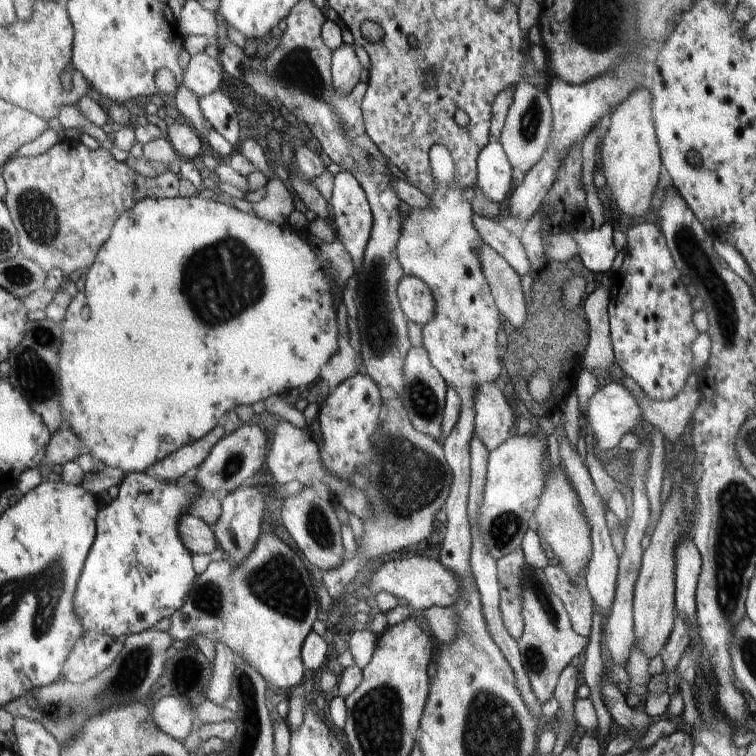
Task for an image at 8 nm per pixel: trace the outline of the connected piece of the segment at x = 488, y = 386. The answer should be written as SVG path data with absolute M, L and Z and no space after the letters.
M482 383L475 392L475 435L493 451L498 448L508 437L514 433L517 413L510 409L506 397L495 383Z

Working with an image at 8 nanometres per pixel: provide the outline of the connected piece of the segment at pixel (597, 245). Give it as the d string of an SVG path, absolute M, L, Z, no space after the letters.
M605 222L599 230L592 228L590 232L586 232L581 226L569 227L568 230L578 245L578 255L583 265L600 276L610 271L616 253L619 251L620 246L612 240L614 229L613 224Z

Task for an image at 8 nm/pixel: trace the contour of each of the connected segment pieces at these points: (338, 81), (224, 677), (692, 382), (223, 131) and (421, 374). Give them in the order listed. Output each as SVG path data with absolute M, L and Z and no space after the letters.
M342 43L331 58L331 75L334 88L339 95L347 95L360 82L362 65L356 57L354 44Z
M215 643L215 651L213 673L205 690L204 699L224 707L224 703L231 696L236 656L224 643Z
M695 374L690 376L687 380L686 386L682 389L682 392L679 395L676 395L673 399L669 401L655 401L652 400L643 390L642 387L635 381L631 379L628 375L622 375L621 381L622 385L626 387L629 391L634 393L634 396L637 398L640 409L643 412L643 418L645 422L648 422L650 425L658 428L662 432L664 442L667 444L668 449L669 443L678 442L678 438L684 434L688 422L693 417L693 412L696 410L696 407L699 405L702 394L699 390L698 380Z
M214 91L199 97L199 105L205 119L212 125L212 129L220 136L224 136L234 147L241 143L237 110L222 91Z
M412 347L405 358L403 368L405 376L405 387L403 388L400 400L407 412L410 422L414 428L425 435L431 436L439 443L444 442L441 438L441 426L443 423L443 410L445 409L445 398L447 397L447 384L442 375L432 366L426 349Z

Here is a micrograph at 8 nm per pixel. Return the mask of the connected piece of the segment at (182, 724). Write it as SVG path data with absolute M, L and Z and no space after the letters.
M172 696L162 698L151 710L151 713L158 728L161 728L166 734L180 742L190 736L192 722L197 717L192 706L188 708L186 704L178 702Z

